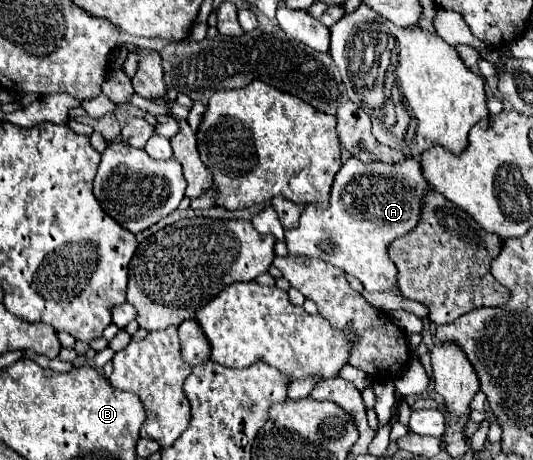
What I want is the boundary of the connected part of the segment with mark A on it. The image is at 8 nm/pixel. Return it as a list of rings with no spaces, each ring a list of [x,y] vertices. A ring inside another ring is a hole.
[[[350,157],[336,173],[328,209],[306,205],[296,229],[286,229],[286,245],[292,255],[322,259],[356,277],[366,291],[398,291],[398,269],[388,257],[388,245],[408,235],[420,219],[422,197],[432,187],[414,157],[400,163],[364,163]]]

